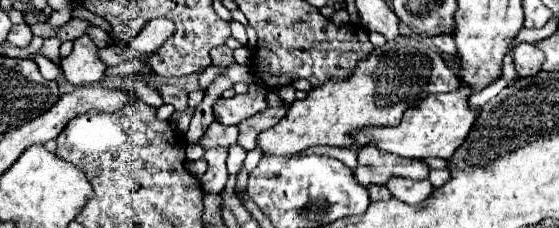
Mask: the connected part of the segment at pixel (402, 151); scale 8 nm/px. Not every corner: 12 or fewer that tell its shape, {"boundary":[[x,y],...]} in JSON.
{"boundary":[[471,88],[429,96],[397,128],[355,140],[401,158],[451,158],[479,118]]}

